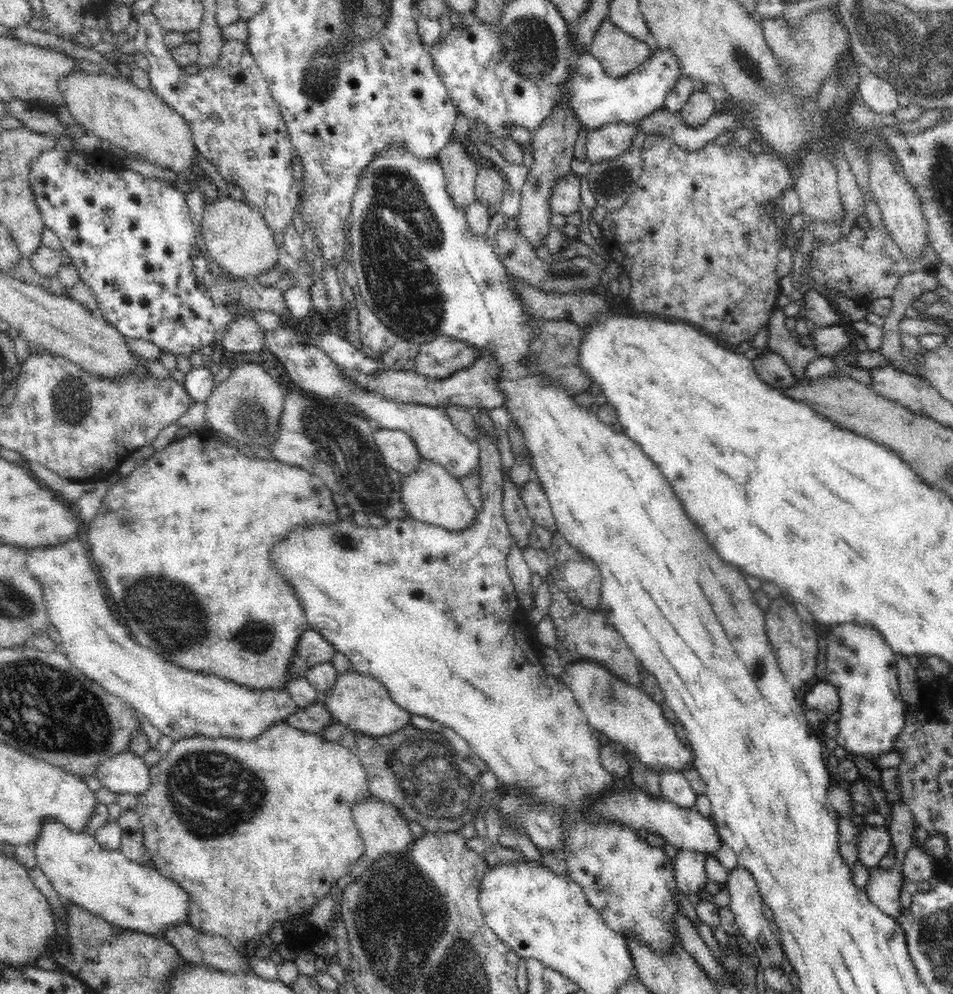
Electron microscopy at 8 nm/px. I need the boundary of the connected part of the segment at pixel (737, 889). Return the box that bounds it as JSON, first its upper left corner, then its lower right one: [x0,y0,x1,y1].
[727,864,785,970]

